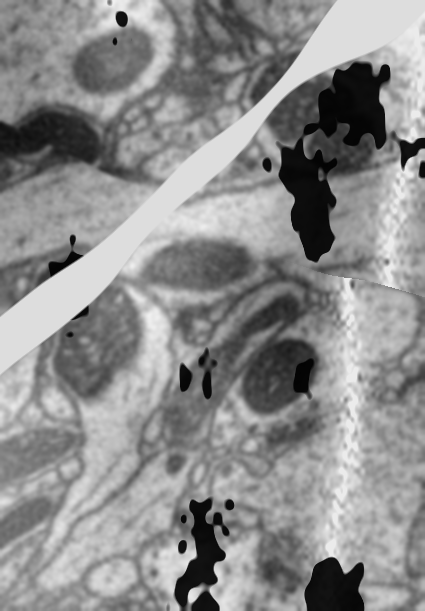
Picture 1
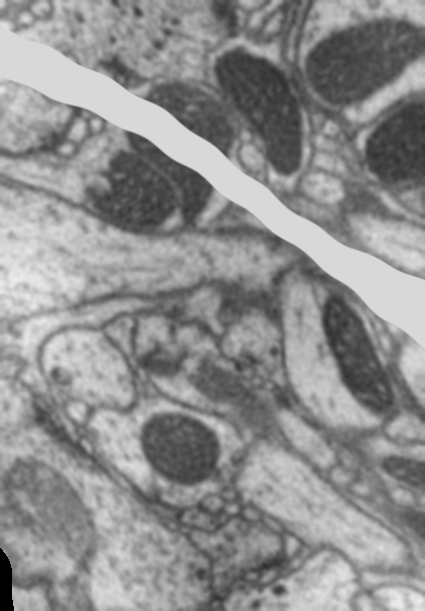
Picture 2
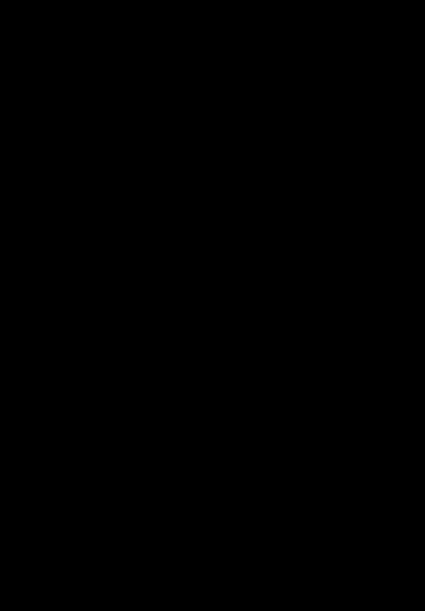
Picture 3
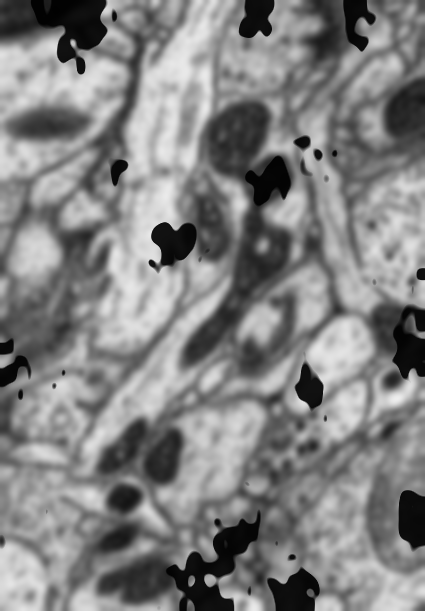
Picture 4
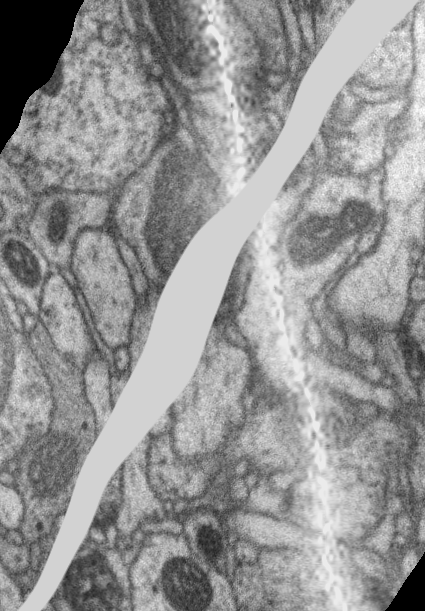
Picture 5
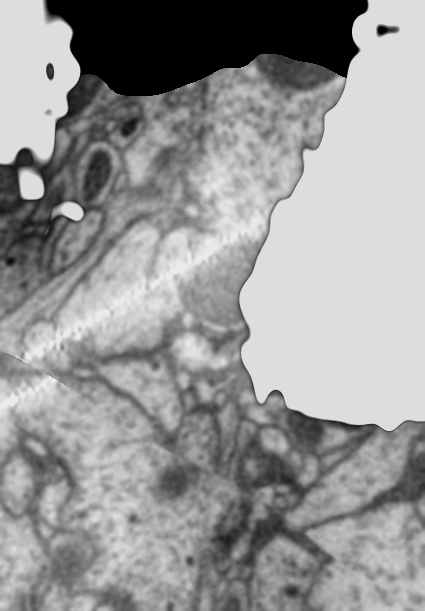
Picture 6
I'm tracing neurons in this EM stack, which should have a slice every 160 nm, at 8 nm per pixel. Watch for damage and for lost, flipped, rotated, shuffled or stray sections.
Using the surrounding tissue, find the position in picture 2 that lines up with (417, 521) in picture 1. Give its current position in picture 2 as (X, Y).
(72, 559)

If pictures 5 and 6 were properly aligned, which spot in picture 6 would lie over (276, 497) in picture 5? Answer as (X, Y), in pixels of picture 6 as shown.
(69, 490)

